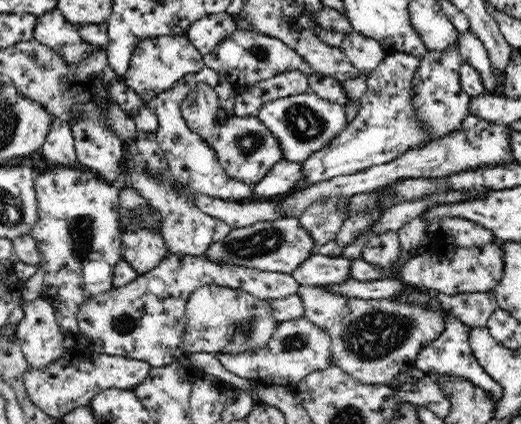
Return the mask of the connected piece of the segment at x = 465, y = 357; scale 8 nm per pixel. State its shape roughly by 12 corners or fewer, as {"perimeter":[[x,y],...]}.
{"perimeter":[[446,319],[421,350],[424,373],[463,377],[499,402],[502,386],[476,361],[468,326]]}

